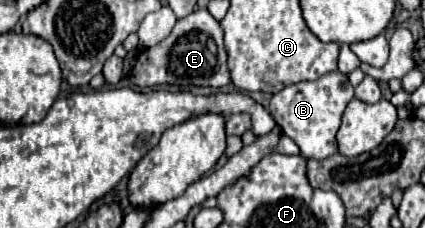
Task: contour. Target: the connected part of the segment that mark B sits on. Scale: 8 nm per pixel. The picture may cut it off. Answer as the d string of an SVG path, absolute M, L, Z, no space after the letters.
M336 70L314 82L286 86L282 92L272 96L270 114L274 116L276 124L282 126L282 132L298 144L300 154L306 160L324 160L336 152L336 132L340 128L340 118L352 98L354 88L348 82L348 76Z

